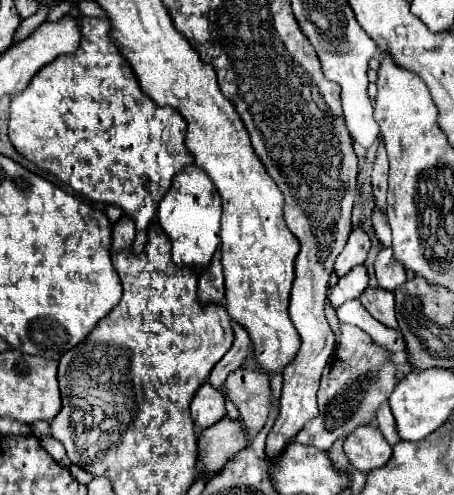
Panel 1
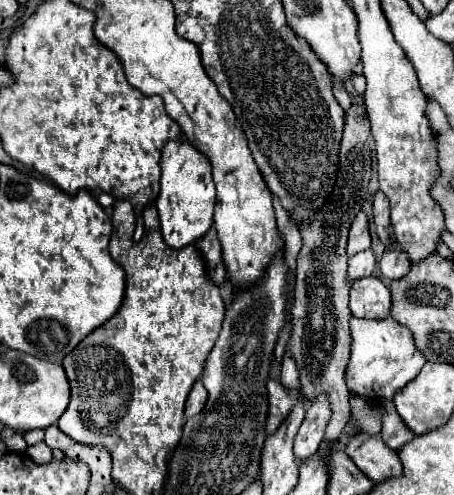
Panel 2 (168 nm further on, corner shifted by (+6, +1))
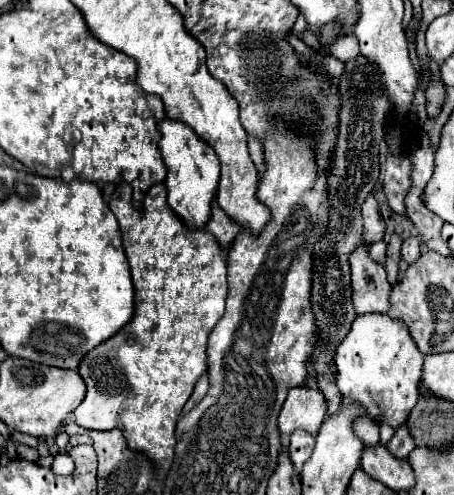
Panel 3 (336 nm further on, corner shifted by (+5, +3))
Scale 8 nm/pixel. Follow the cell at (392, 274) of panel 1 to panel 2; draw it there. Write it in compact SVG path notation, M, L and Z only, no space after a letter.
M388 250L380 258L380 270L390 280L400 280L410 272L410 268L412 268L412 262L408 254L402 250Z

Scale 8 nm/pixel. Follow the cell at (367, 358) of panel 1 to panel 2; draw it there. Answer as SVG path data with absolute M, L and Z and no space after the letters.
M320 396L314 404L308 404L304 422L294 438L294 454L298 460L310 458L320 448L328 420L330 420L330 406L326 396Z

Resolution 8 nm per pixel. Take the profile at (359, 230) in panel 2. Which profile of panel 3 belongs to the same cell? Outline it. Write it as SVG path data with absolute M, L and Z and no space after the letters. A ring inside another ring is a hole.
M369 196L363 204L363 244L373 244L383 238L385 232L385 222L379 216L379 206L373 196ZM383 222L383 226L381 226Z

